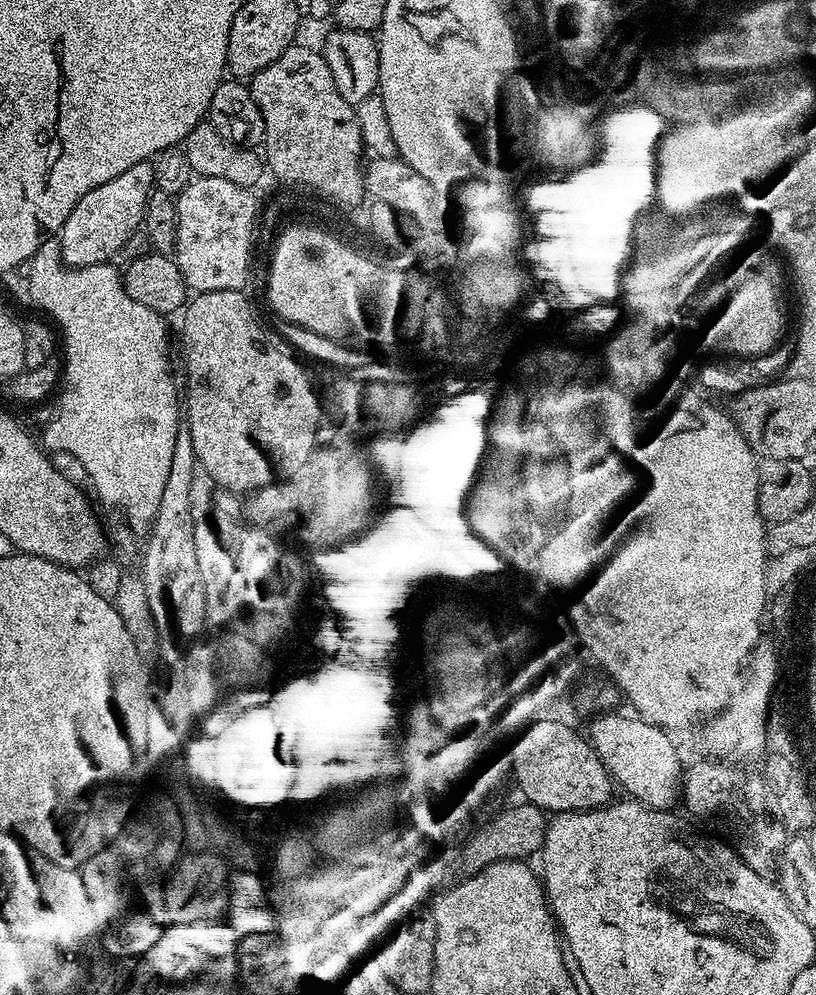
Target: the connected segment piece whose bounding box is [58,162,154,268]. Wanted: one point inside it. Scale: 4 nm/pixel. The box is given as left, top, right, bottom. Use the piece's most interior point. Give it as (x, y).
(101, 221)

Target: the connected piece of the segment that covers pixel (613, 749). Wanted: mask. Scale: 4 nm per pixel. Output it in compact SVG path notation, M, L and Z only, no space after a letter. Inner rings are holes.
M600 714L595 717L592 724L592 736L590 743L598 754L598 758L606 766L606 770L612 776L617 785L625 788L627 795L639 804L648 808L663 808L665 810L673 807L672 803L679 801L682 796L682 766L680 768L680 752L669 733L662 729L650 726L642 718L619 714Z

